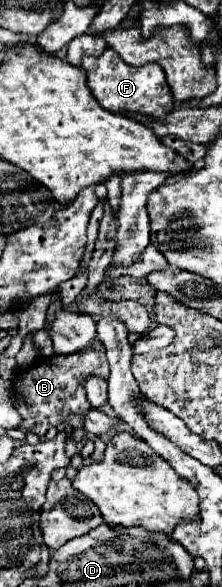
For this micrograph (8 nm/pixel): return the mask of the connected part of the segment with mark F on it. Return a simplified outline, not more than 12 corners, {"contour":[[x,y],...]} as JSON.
{"contour":[[106,49],[86,71],[114,113],[162,117],[174,107],[158,63],[132,67]]}

